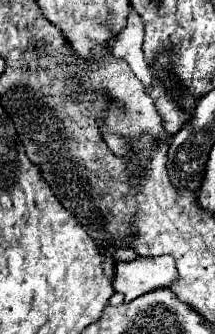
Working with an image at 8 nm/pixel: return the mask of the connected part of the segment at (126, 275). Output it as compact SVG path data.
M137 257L133 261L115 263L115 281L113 289L123 293L125 301L155 291L159 287L171 287L175 279L175 261L173 257Z

